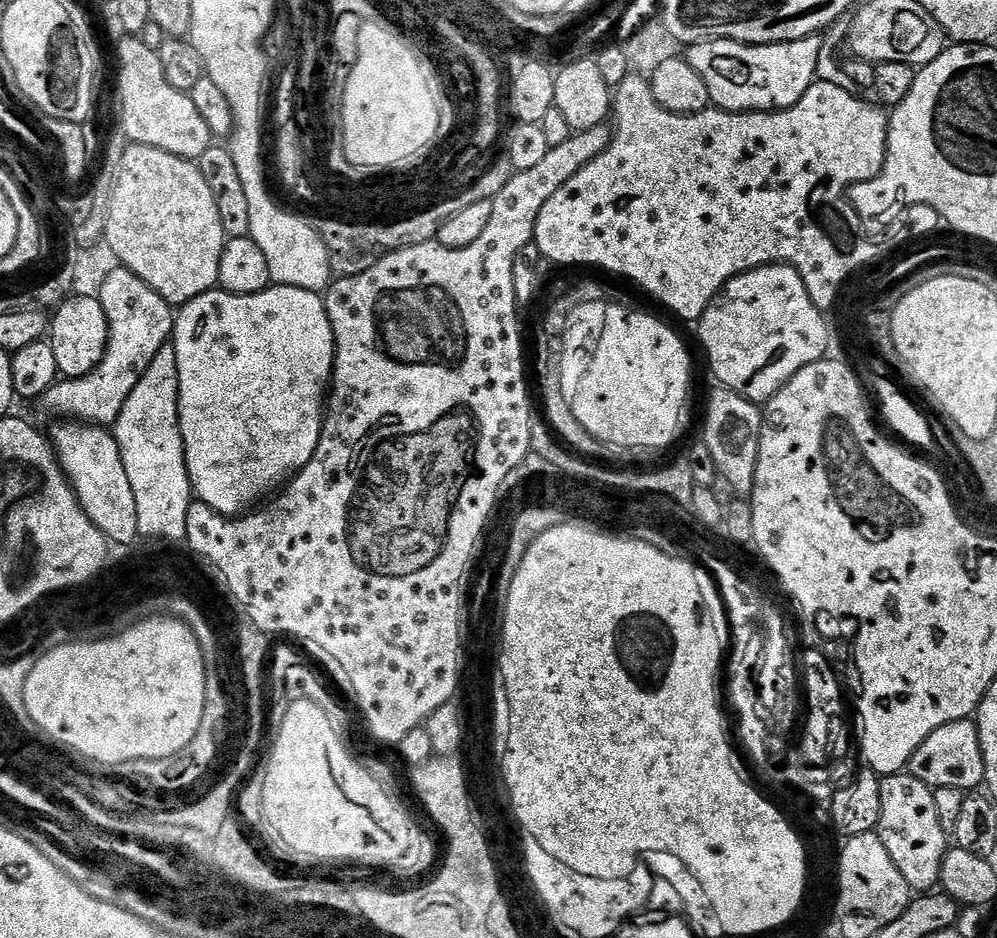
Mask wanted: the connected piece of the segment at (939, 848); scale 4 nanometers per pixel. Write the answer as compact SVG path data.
M907 774L885 776L880 781L882 786L882 814L878 835L882 838L882 846L886 846L886 854L898 866L898 874L906 880L909 888L924 894L935 889L940 883L940 867L944 854L950 847L950 836L942 830L942 821L938 819L938 806L934 806L934 790L926 782L918 782L918 778Z

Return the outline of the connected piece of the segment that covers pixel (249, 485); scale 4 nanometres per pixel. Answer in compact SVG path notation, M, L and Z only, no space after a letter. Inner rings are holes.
M285 284L269 286L264 292L245 296L223 290L213 290L179 305L174 316L170 345L174 348L178 358L180 433L184 439L184 457L195 499L201 500L206 506L210 506L223 516L238 516L247 513L249 510L255 509L269 494L275 493L281 486L287 485L292 477L297 476L304 469L306 462L310 462L310 458L314 458L314 450L318 450L318 438L322 434L326 415L326 393L330 388L332 367L336 361L334 330L330 326L330 318L324 305L324 296L319 292L302 290Z

